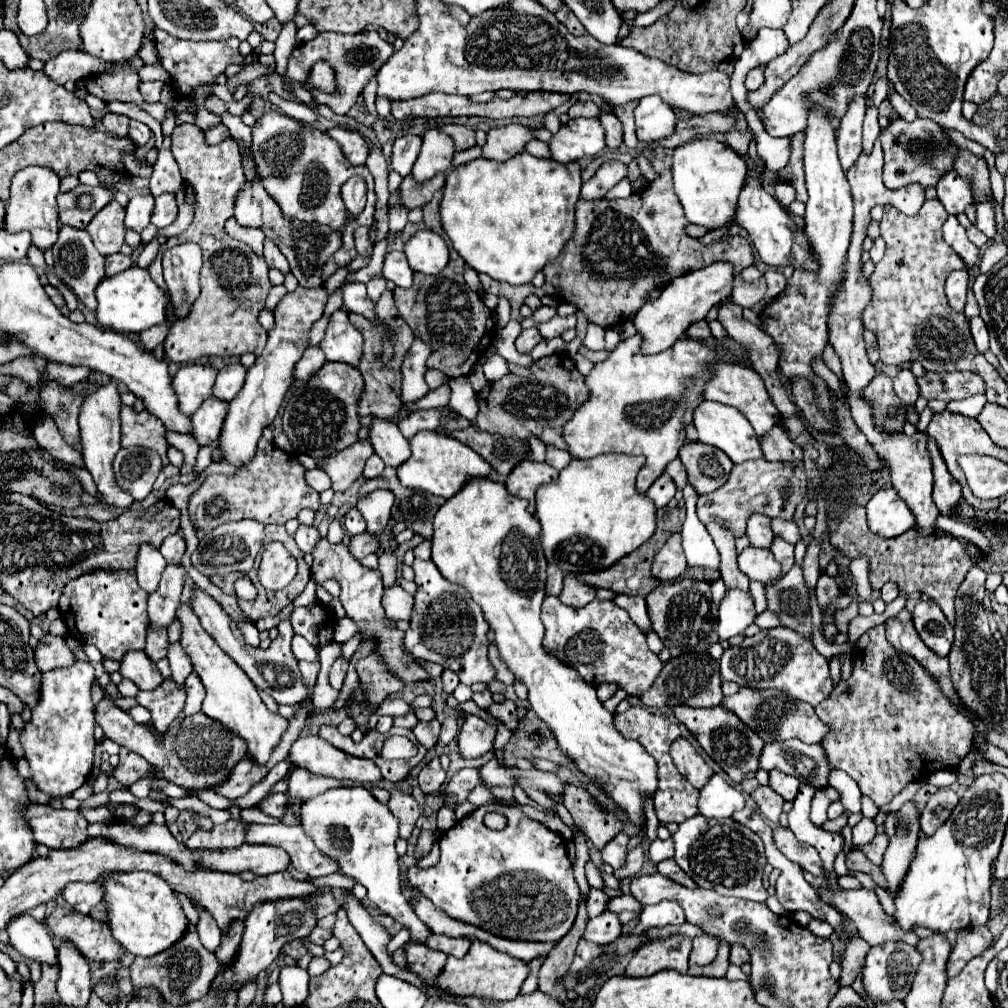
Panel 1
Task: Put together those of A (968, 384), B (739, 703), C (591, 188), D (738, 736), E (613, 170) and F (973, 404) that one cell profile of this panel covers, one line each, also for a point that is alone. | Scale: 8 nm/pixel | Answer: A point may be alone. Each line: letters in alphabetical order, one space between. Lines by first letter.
A
B
C E
D
F

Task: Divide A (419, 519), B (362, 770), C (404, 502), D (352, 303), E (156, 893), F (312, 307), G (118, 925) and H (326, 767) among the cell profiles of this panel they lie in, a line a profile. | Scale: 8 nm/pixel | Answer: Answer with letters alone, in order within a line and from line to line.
A C
B H
D
E G
F

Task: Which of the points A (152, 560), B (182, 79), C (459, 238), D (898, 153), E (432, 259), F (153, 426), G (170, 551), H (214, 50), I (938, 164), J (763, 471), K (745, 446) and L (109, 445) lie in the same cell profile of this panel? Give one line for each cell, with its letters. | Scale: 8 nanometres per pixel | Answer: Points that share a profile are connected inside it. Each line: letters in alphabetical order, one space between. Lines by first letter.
A
B H
C
D I
E
F
G
J
K
L

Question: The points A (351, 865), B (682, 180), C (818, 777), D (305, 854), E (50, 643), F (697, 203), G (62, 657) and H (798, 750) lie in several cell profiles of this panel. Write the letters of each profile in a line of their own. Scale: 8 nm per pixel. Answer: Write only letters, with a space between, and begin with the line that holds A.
A
B F
C H
D
E G

